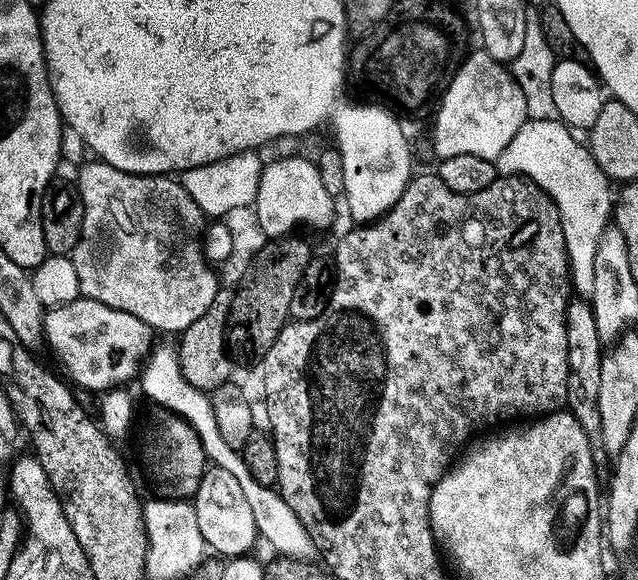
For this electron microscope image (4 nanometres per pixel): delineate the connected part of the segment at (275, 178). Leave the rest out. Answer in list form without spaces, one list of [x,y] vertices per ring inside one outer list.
[[[286,156],[263,167],[252,212],[258,215],[263,237],[277,238],[291,235],[301,224],[310,228],[328,227],[334,220],[334,204],[336,198],[323,185],[317,163],[302,156]]]

